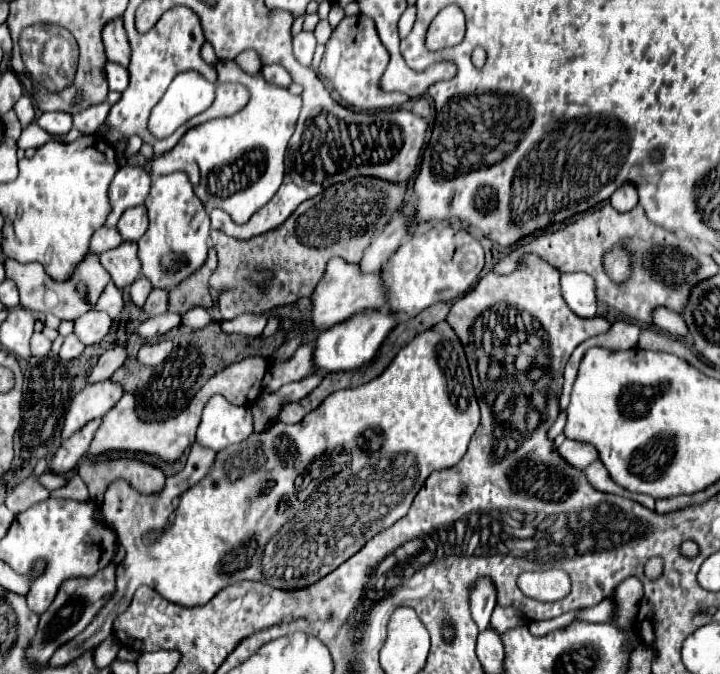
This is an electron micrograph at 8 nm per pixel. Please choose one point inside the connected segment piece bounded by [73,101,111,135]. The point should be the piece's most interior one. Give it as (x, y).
(88, 121)

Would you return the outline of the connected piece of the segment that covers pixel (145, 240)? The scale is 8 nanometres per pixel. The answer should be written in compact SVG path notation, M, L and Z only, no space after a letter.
M173 173L155 180L144 204L149 225L137 242L141 275L153 289L169 291L205 263L209 251L209 215L193 193L193 187L189 189L189 177L185 173Z

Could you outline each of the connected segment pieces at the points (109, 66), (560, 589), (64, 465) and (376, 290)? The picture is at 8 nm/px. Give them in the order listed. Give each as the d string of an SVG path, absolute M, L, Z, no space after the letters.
M107 61L107 63L105 63L105 77L107 77L107 83L109 83L109 89L111 89L111 91L119 91L119 93L123 93L125 87L129 85L127 69L121 67L119 63L111 63L111 61Z
M561 569L525 571L517 577L517 587L531 599L559 601L559 599L569 595L571 579Z
M101 419L93 421L93 423L87 423L81 431L77 431L77 435L73 435L69 441L65 439L61 443L61 447L57 449L57 453L53 455L51 463L49 463L49 469L51 473L55 475L61 475L61 473L67 473L67 471L73 471L75 465L85 457L87 453L87 447L99 427Z
M331 259L327 263L327 271L317 283L313 295L311 295L311 309L305 317L305 321L313 329L329 329L337 323L343 323L357 313L365 311L383 311L385 309L385 295L381 295L381 283L377 283L377 273L363 275L359 271L359 265L351 265L343 259Z

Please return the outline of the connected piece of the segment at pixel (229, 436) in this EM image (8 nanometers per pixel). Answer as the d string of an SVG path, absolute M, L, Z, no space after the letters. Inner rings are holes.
M213 395L197 429L197 443L209 449L221 449L245 441L253 433L253 415L249 407L237 407L221 395Z

